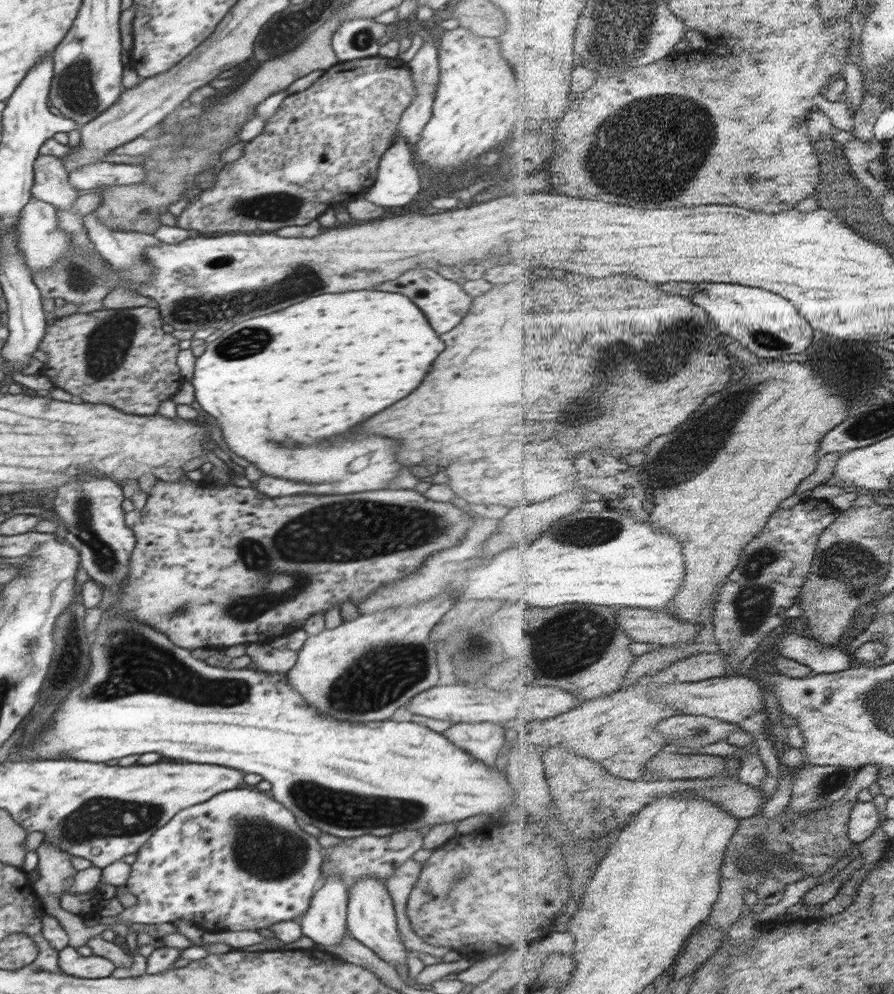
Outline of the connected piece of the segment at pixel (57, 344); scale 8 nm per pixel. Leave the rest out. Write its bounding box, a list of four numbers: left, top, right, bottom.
[38,307,184,415]

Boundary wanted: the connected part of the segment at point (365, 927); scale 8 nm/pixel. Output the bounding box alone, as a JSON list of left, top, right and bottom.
[347,876,409,965]

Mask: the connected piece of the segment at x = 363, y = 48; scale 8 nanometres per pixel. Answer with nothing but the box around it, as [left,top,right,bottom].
[331,18,388,63]

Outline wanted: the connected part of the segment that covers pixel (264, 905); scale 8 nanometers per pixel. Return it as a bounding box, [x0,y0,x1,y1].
[118,786,323,931]

